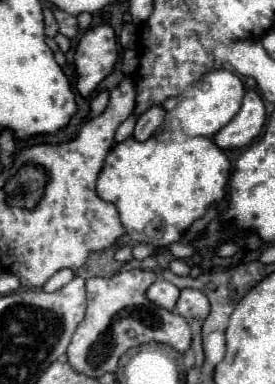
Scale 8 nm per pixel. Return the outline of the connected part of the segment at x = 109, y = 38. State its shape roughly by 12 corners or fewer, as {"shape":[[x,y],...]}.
{"shape":[[113,27],[85,31],[75,47],[77,93],[87,99],[117,63]]}

